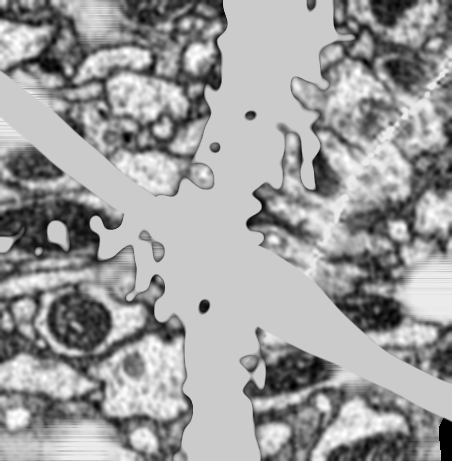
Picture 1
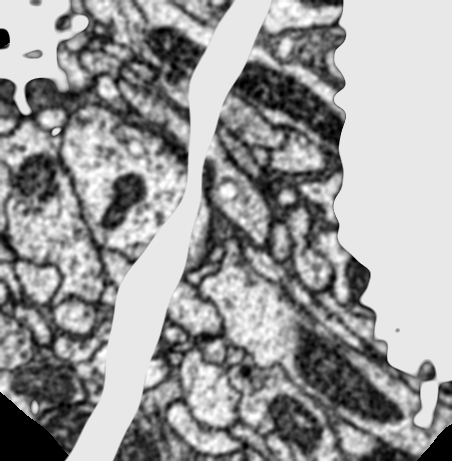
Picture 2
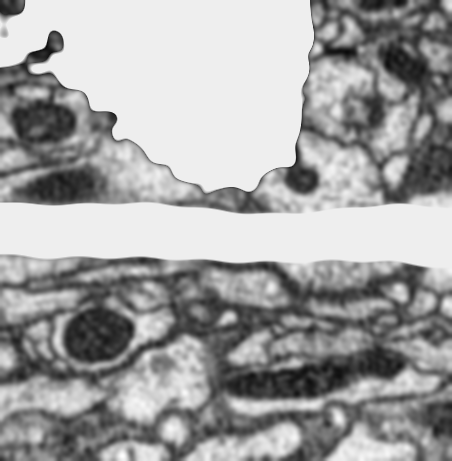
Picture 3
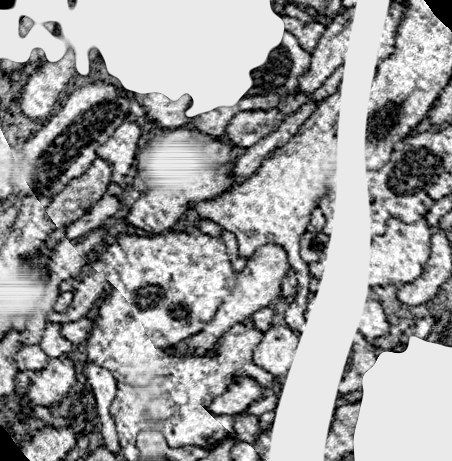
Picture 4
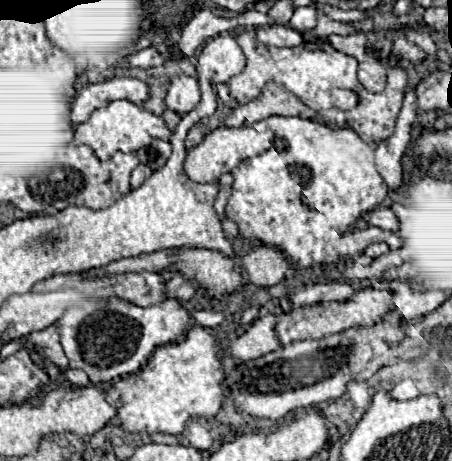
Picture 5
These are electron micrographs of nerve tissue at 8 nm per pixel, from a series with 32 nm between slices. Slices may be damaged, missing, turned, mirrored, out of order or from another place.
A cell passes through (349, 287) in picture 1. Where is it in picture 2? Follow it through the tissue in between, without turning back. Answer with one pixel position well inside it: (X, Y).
(244, 120)

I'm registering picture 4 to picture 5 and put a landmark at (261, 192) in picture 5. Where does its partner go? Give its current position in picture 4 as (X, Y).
(201, 271)

